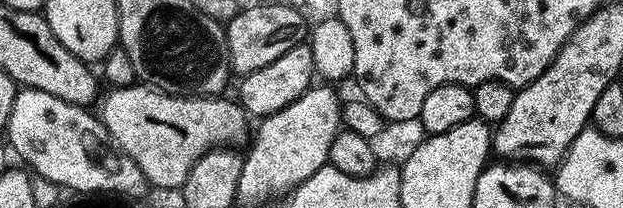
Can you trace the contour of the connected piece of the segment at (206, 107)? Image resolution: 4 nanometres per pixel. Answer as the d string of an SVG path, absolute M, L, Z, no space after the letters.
M144 83L111 87L106 91L97 117L107 129L107 137L139 168L148 186L182 190L193 163L201 155L210 149L235 147L238 141L248 140L249 117L238 100L226 101L223 95L176 95Z

